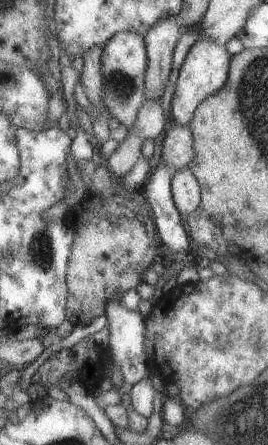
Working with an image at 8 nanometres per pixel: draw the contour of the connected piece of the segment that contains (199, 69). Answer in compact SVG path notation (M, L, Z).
M210 39L198 40L187 53L179 71L177 86L171 103L172 123L177 125L189 125L194 120L196 111L208 99L218 93L227 85L229 71L232 62L232 53L226 49L226 45L211 41Z

